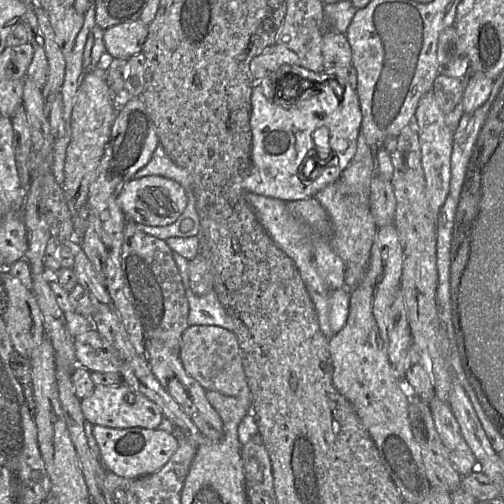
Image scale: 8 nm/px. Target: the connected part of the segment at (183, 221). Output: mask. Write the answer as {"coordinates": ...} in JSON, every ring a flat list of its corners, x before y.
{"coordinates":[[192,183,187,194,187,205,179,218,166,226,136,224,139,230,166,242,170,237,194,237,199,234,200,220,196,208,196,198]]}

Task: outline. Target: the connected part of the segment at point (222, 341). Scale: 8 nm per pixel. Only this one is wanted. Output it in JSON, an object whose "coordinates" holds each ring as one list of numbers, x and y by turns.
{"coordinates":[[189,325,182,334,178,355,184,370,206,391,218,391,238,398,248,404,248,413,251,414,251,391,233,331,215,325]]}

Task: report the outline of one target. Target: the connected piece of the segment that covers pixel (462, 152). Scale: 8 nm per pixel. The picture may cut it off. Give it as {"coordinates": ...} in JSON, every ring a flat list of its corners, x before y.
{"coordinates":[[488,98,484,105,478,108,472,114,463,114,456,130,453,132,452,137,452,152,451,152,451,180,450,180,450,195,457,199,457,203,460,199,462,188,464,185,468,165,470,163,479,133,485,122,489,109,495,98]]}

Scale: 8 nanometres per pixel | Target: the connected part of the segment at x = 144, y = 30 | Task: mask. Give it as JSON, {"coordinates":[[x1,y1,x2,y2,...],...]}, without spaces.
{"coordinates":[[137,19,104,29,103,40,111,57,129,59,142,53,148,32,148,25]]}

